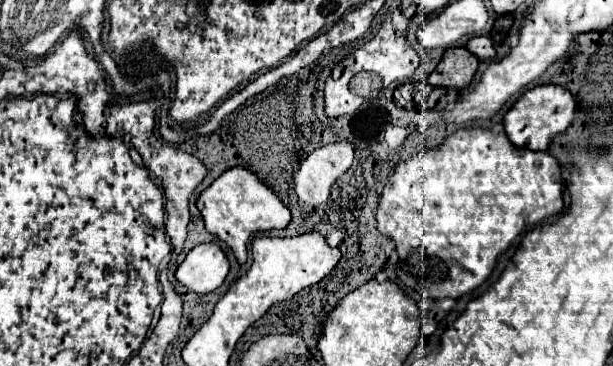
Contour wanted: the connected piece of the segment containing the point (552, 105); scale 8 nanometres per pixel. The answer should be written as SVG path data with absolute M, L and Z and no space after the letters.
M541 85L525 91L513 107L503 117L503 131L507 133L507 139L519 147L519 149L531 149L531 151L545 151L551 137L557 133L563 133L575 113L575 101L571 93L565 87L559 85Z

